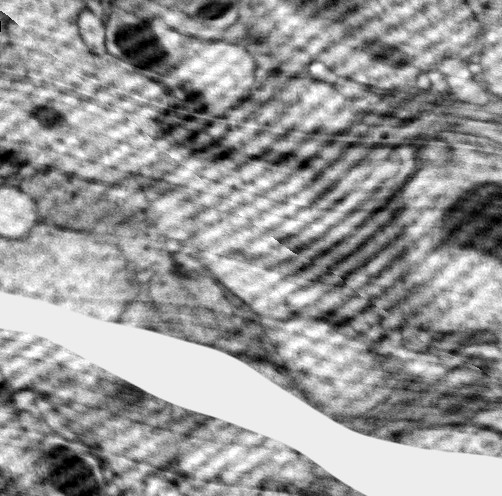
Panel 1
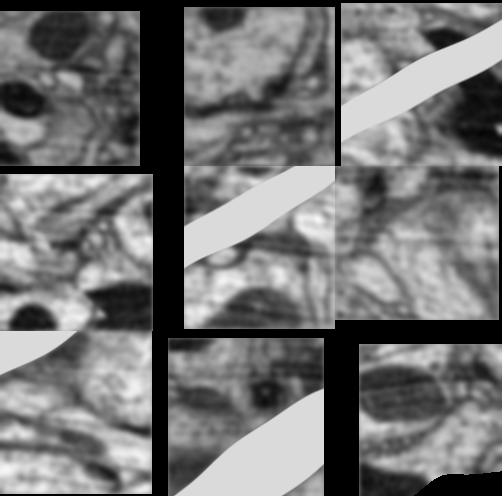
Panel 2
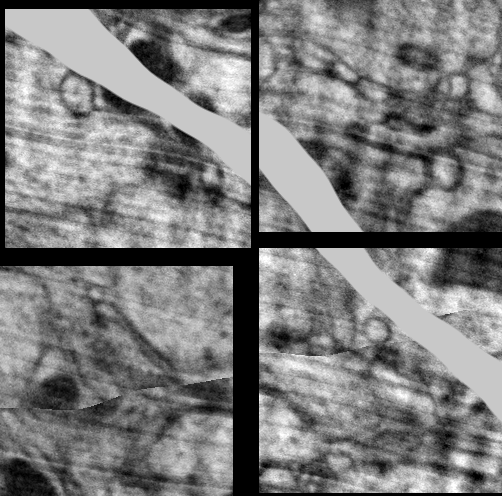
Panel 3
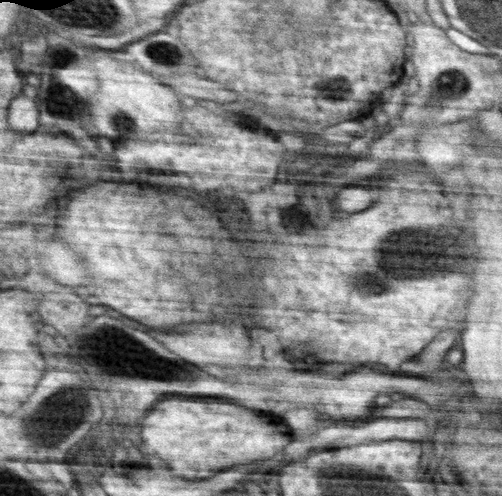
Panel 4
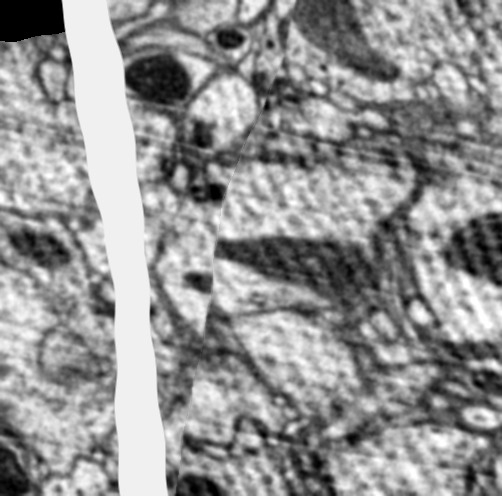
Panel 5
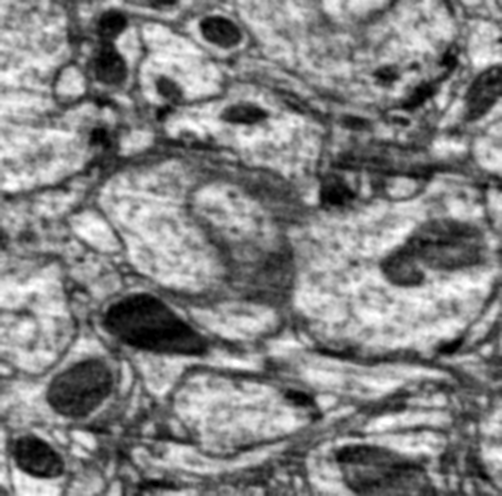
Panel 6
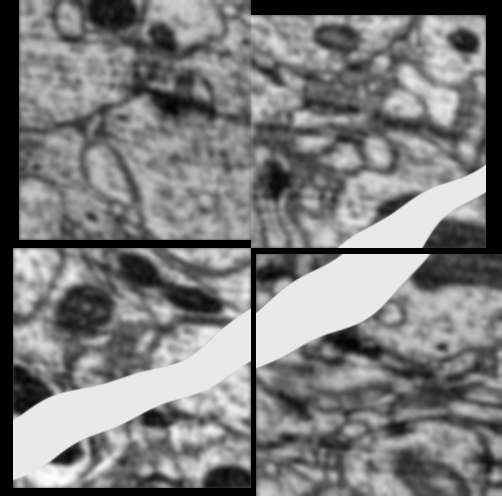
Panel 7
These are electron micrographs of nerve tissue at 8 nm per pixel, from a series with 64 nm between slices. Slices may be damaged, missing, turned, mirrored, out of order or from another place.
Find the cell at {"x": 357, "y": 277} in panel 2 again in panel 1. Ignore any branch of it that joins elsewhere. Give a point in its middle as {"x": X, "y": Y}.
{"x": 175, "y": 213}

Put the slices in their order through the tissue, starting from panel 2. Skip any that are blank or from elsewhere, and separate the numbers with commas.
2, 6, 4, 7, 3, 1, 5

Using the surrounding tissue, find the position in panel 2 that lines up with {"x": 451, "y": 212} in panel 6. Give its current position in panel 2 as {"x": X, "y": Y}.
{"x": 273, "y": 280}

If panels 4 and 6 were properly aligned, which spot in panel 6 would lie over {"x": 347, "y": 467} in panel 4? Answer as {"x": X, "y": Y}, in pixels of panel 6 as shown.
{"x": 373, "y": 453}

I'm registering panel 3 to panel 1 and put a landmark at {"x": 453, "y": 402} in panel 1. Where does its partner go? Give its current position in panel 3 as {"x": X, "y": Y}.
{"x": 437, "y": 441}

